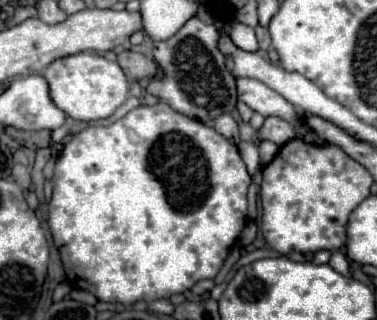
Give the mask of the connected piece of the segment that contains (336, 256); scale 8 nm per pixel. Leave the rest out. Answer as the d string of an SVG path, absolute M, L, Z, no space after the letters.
M334 252L328 264L330 264L338 274L344 274L344 276L348 274L348 260L342 252Z

